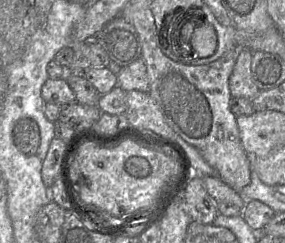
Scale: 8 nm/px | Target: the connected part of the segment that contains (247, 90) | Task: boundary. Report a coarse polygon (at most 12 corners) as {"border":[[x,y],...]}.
{"border":[[242,49],[229,78],[232,97],[252,100],[260,92],[252,79],[253,53]]}

